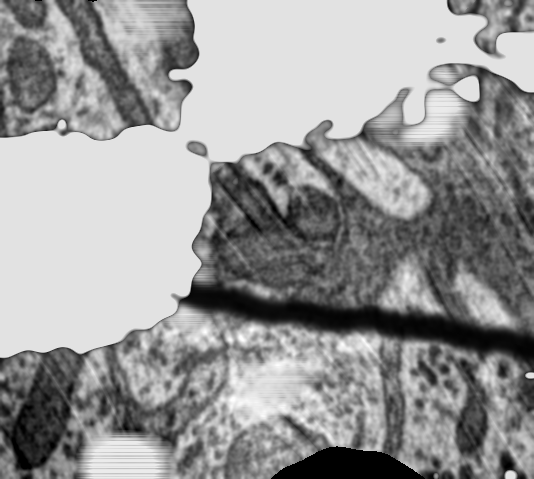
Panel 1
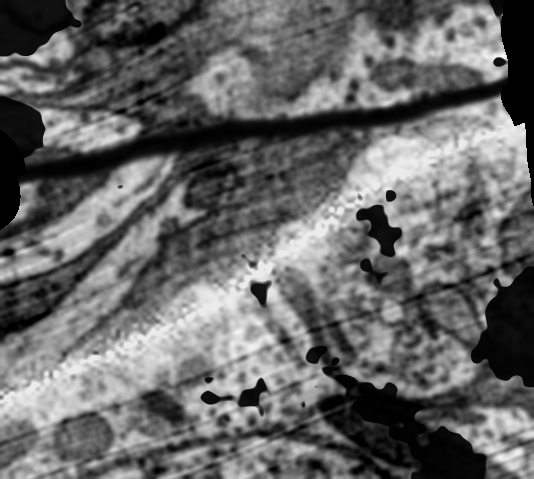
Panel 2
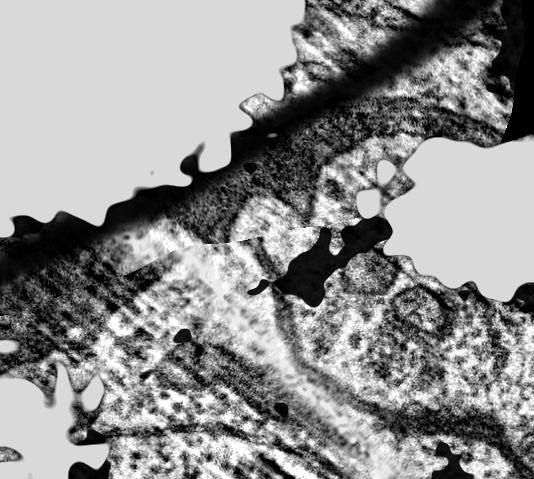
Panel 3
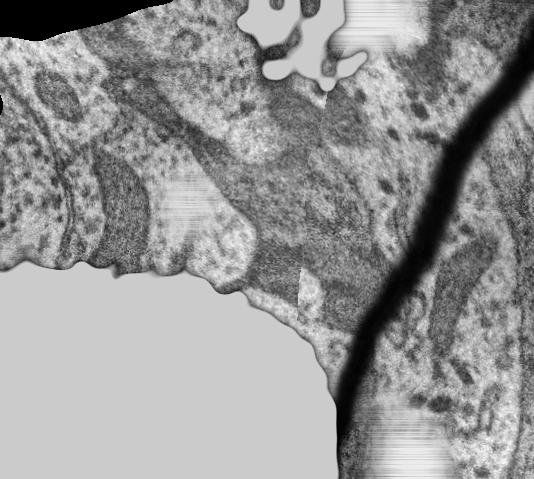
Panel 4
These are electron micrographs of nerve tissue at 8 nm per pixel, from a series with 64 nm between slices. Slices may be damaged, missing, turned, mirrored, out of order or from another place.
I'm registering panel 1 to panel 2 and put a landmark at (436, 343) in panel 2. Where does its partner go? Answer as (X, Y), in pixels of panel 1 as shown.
(168, 371)

